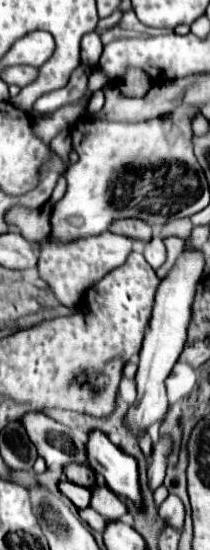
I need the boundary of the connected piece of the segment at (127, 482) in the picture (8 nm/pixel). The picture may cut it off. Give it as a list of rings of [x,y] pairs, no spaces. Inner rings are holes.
[[[100,430],[90,432],[90,440],[86,444],[88,462],[96,474],[100,474],[106,486],[126,502],[132,502],[138,510],[144,508],[140,494],[140,476],[138,462],[114,446],[106,434]]]

